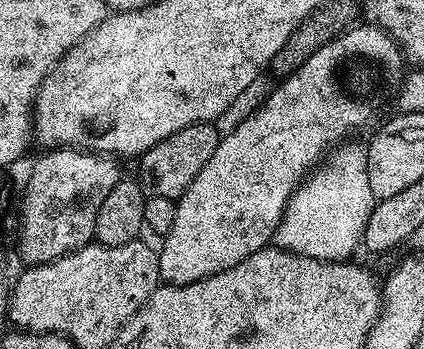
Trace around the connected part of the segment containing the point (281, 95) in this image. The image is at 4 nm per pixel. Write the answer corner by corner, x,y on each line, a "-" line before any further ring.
361,22
359,25
348,27
348,29
341,32
336,39
332,39
326,45
322,45
322,47
310,56
292,75
285,78
279,85
272,87
268,98
264,100
264,103
261,104
255,114
252,114
246,120
242,120
236,129
228,132
221,138
218,149
214,149
214,157
210,157
210,161
206,161
206,165
202,165
198,177
194,177
194,181
190,181
190,185
180,194
180,198
176,200
174,225
170,228
170,233
163,236
161,243
164,244
159,244
160,277
165,284
181,287
182,285
190,285
194,281
202,281
214,273
222,273
226,269
234,269
234,265
246,261
246,257
250,257
254,253
261,251
262,248
269,246
269,244
273,242
274,234
280,223
280,218
284,215
284,206
288,203
289,196
296,191
301,181
305,178
309,168
325,154
329,145
335,144
337,140
344,137
340,135
346,134
347,131
354,130
355,127
362,126
363,123
371,117
372,103
364,96
364,91
389,91
389,93
392,93
399,88
401,78
406,71
406,60
404,56
401,55
396,43
389,38
383,29
373,25
371,22
368,22
369,24
363,23
364,22

